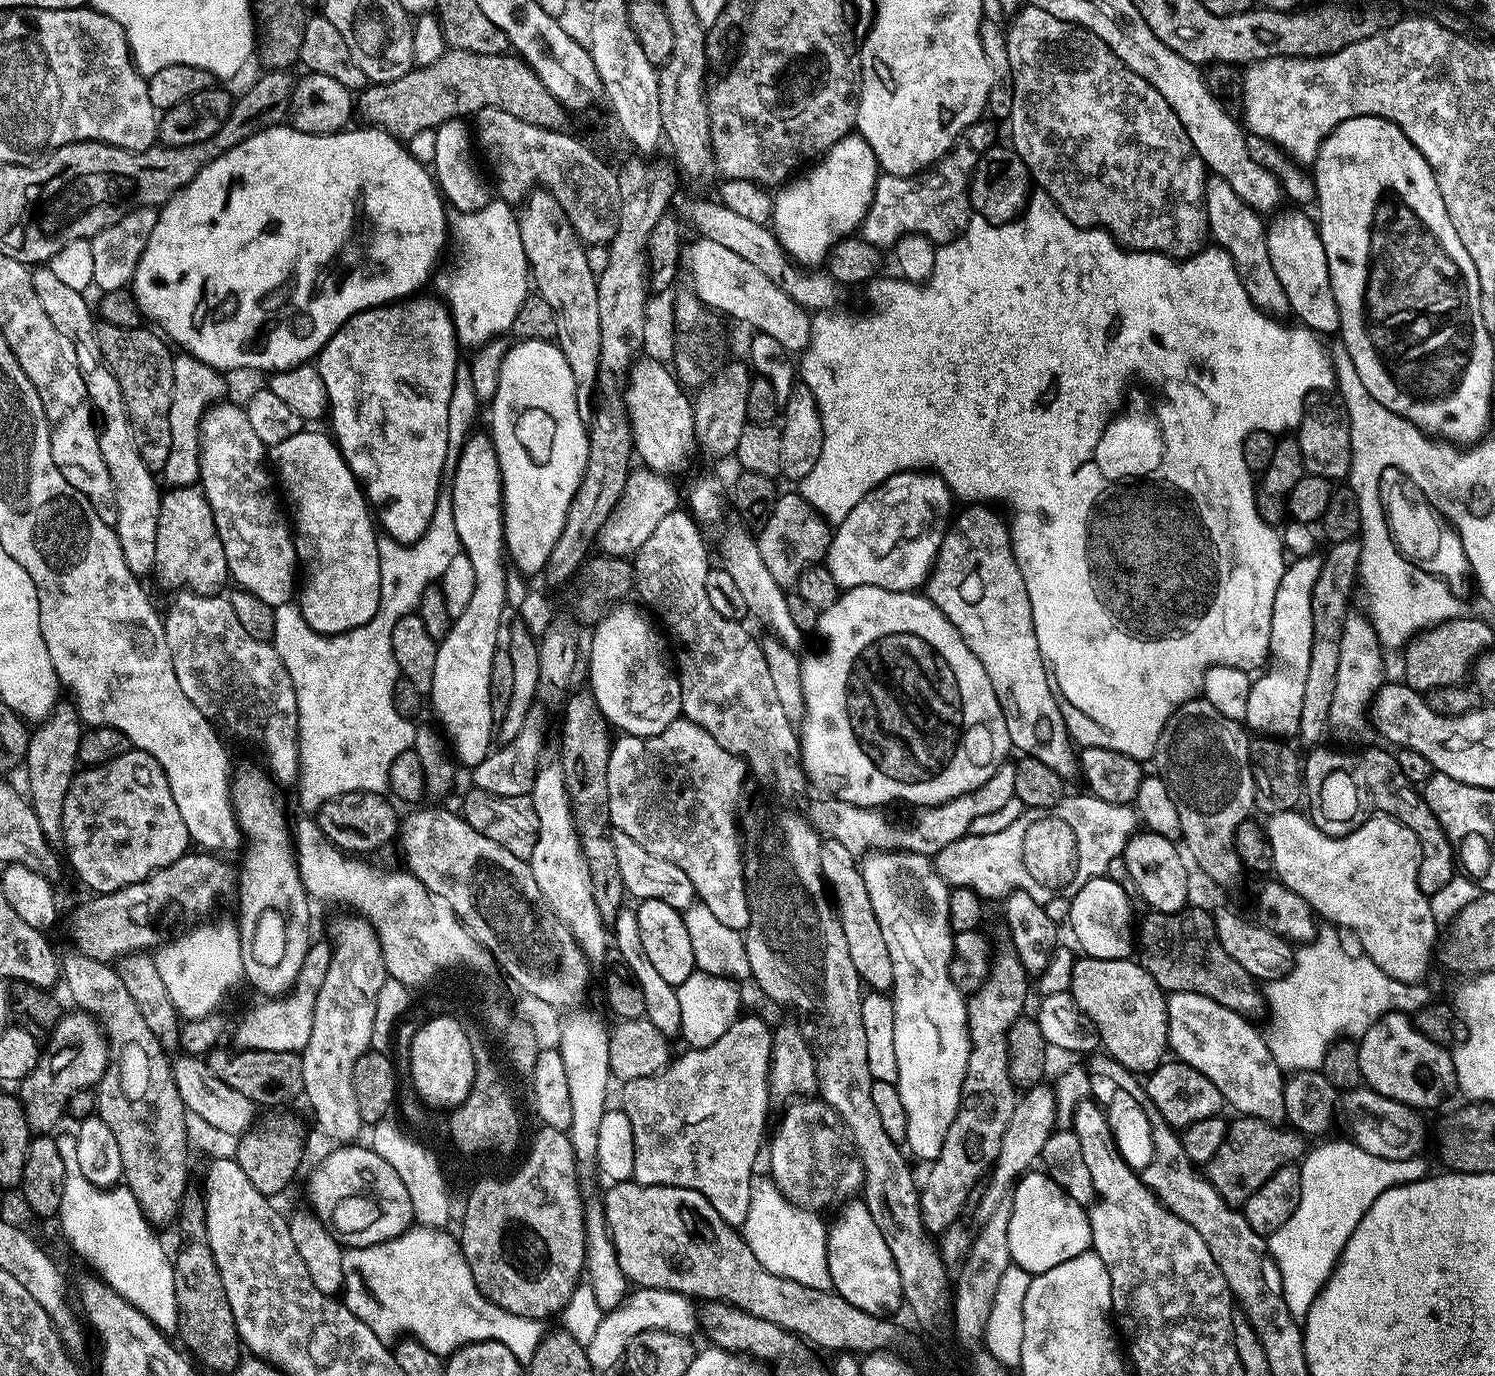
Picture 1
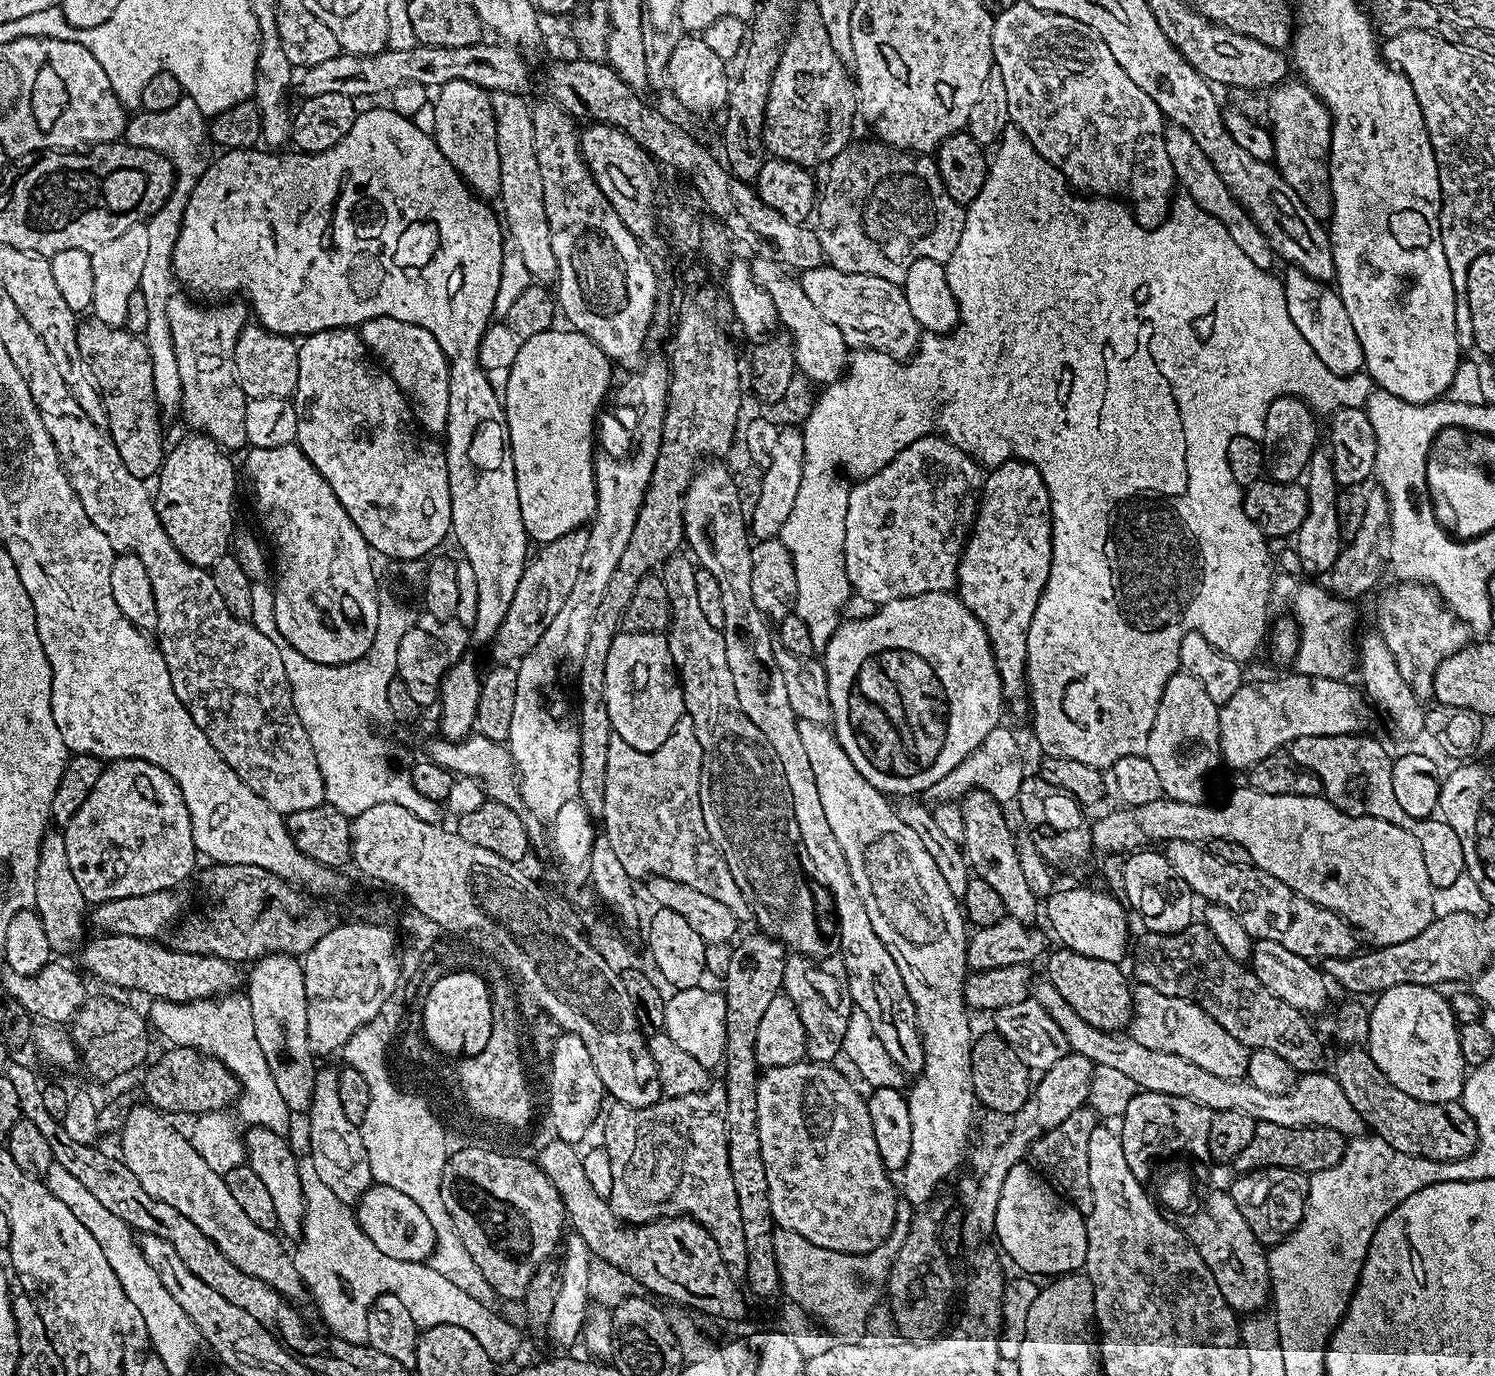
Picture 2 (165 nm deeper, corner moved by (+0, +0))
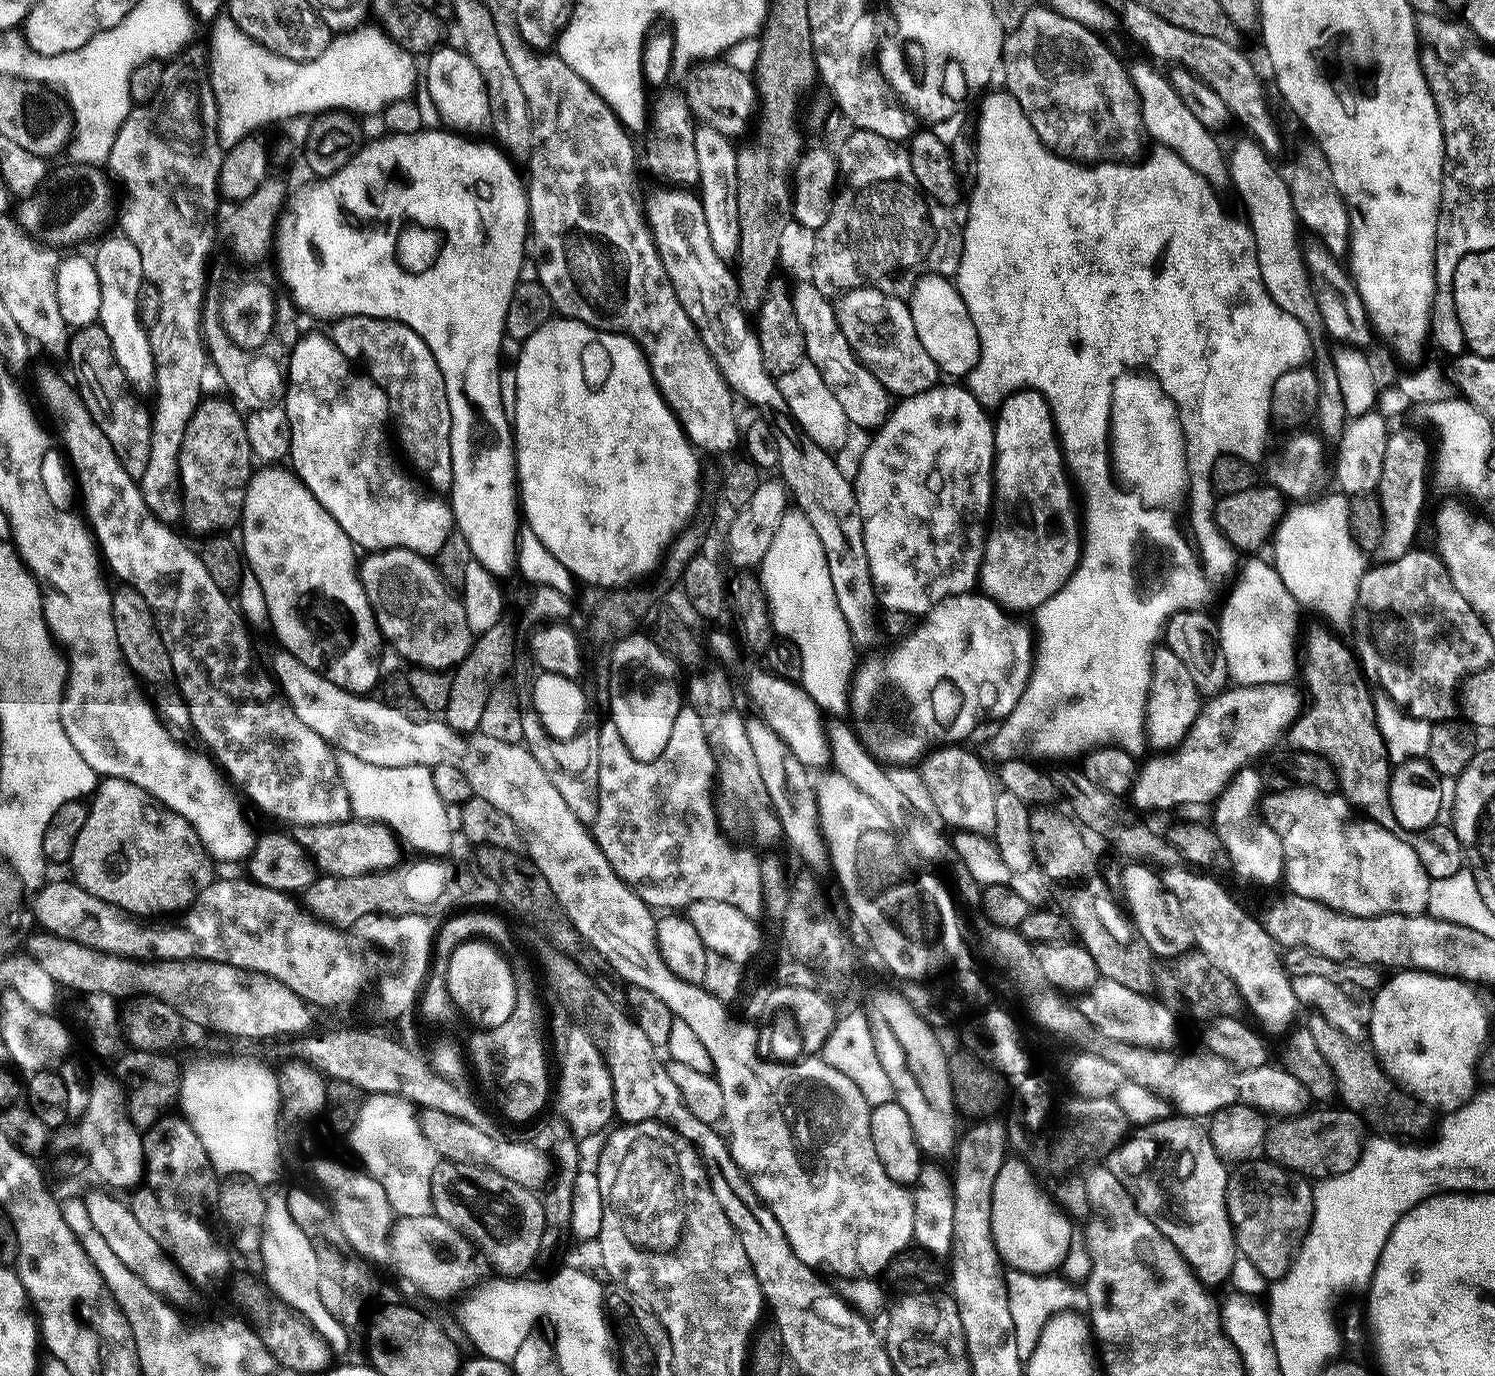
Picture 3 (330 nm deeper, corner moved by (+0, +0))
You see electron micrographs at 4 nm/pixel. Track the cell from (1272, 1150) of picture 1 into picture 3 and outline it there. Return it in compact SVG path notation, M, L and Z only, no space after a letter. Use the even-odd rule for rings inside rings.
M1324 1106L1321 1112L1309 1111L1273 1123L1268 1130L1266 1156L1274 1164L1281 1164L1291 1172L1298 1172L1305 1178L1327 1178L1346 1174L1350 1166L1358 1162L1364 1153L1366 1125L1364 1119L1349 1108Z

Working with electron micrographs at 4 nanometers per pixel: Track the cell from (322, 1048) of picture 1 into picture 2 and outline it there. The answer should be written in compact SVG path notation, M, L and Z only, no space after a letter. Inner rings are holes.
M317 1071L314 1082L313 1098L306 1113L308 1119L308 1144L319 1177L326 1182L327 1188L336 1194L345 1204L352 1206L372 1187L370 1158L366 1158L366 1146L360 1137L357 1125L346 1119L342 1110L342 1101L338 1098L338 1075L335 1071Z

